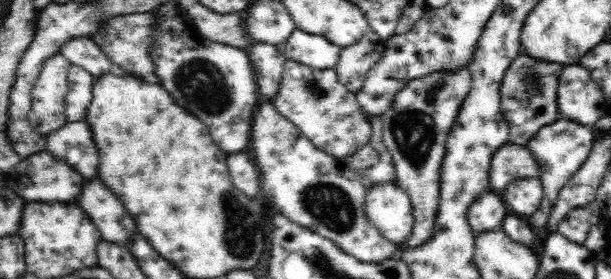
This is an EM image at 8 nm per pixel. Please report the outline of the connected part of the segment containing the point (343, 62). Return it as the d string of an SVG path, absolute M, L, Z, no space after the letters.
M373 30L367 32L357 43L343 48L334 68L340 83L353 94L359 92L367 71L381 58L383 50L385 40Z

